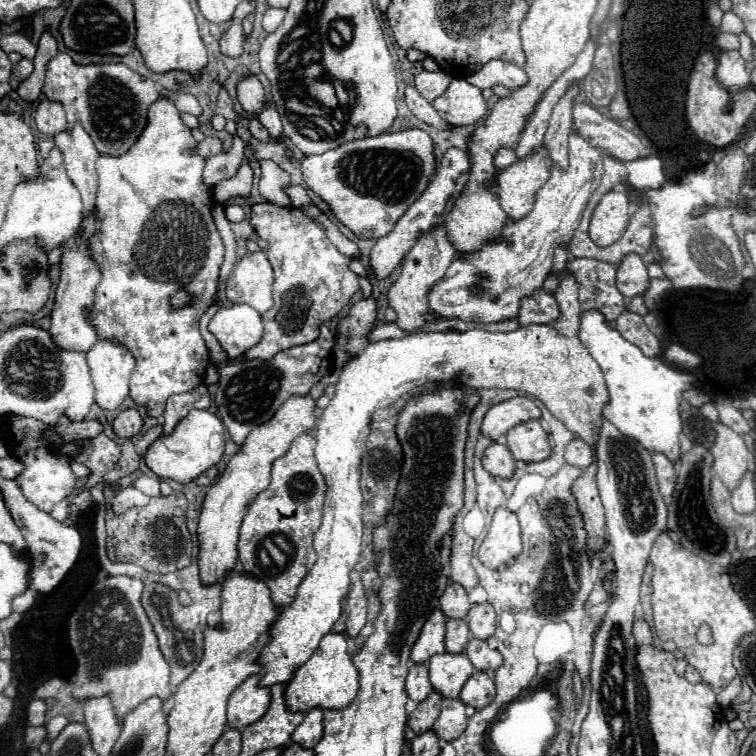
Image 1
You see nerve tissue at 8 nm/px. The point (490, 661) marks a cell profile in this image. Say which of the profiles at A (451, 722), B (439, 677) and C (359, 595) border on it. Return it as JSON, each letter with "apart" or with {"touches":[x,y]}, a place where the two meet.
{"A":"apart","B":{"touches":[469,660]},"C":"apart"}

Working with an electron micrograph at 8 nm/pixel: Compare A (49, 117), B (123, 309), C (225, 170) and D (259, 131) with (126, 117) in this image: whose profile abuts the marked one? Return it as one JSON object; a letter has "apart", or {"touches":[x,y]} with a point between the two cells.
{"A":{"touches":[58,101]},"B":{"touches":[139,134]},"C":"apart","D":"apart"}

